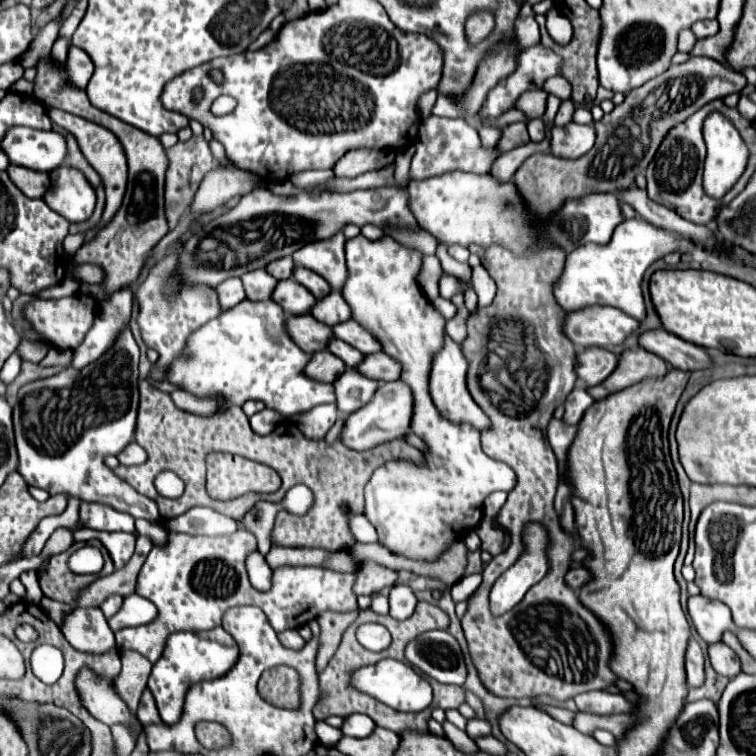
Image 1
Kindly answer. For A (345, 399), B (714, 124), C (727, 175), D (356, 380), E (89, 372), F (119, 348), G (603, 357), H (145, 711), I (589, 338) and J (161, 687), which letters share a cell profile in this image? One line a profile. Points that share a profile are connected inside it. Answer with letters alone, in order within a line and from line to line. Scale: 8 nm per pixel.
A D
B C
E F
G
H
I
J

